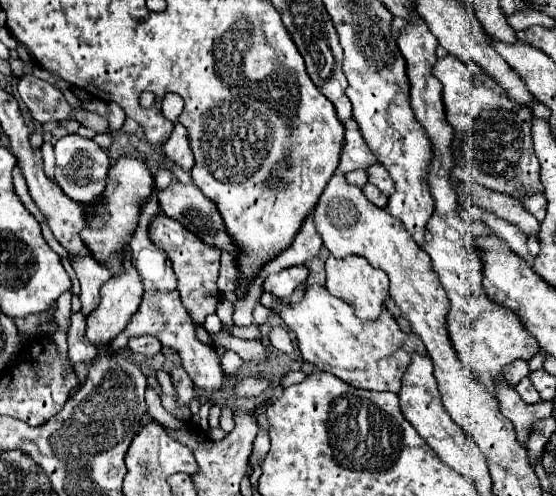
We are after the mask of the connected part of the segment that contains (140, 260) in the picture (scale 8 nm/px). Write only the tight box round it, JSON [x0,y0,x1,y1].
[110,189,222,393]

